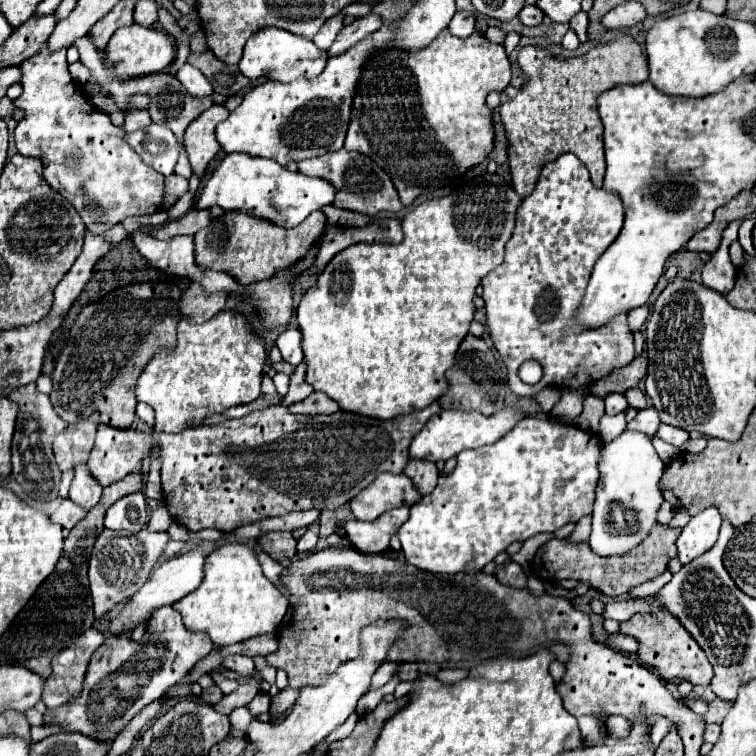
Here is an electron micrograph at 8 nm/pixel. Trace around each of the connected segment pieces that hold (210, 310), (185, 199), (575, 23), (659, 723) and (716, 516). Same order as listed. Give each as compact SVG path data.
M192 281L188 291L184 293L184 299L180 299L180 307L184 307L184 311L180 311L180 313L192 315L192 319L196 319L196 323L204 323L204 319L222 311L226 301L228 301L226 291L218 291L218 293L210 295L200 287L200 283Z
M188 191L188 193L184 193L170 209L168 209L168 217L170 219L178 219L178 217L182 217L190 207L192 207L192 199L194 199L194 195Z
M580 11L569 22L569 27L576 31L580 43L588 40L587 29L589 22L588 14L584 11Z
M657 716L654 725L652 725L652 731L650 731L650 741L652 745L660 743L662 739L666 736L666 718L662 716Z
M708 507L688 521L688 525L682 529L676 541L678 559L682 565L696 559L716 543L720 523L722 517L716 507Z

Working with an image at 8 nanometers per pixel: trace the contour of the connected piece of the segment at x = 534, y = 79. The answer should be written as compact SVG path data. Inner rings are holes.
M626 33L612 41L592 47L586 55L562 59L550 55L542 47L520 47L518 65L524 73L524 83L518 95L500 105L502 129L508 145L508 167L516 193L526 197L532 191L544 163L560 153L576 153L588 167L596 187L604 179L604 147L602 121L596 111L596 97L620 83L642 83L648 79L648 63L640 43Z

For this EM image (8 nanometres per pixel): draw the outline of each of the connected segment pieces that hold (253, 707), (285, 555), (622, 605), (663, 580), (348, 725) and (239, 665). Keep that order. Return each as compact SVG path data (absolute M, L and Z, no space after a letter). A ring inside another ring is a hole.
M258 693L246 707L248 707L248 711L250 711L252 715L260 715L260 713L264 713L264 711L270 709L270 695Z
M268 531L258 537L260 547L274 561L296 557L296 539L290 531Z
M626 599L626 601L608 601L604 605L604 613L602 617L610 617L616 621L624 621L630 619L632 613L646 613L650 611L650 605L646 601L636 601L636 599Z
M664 571L662 575L658 575L656 579L652 579L652 581L646 581L646 583L642 583L642 585L638 585L638 587L634 587L632 591L630 591L630 595L632 597L642 597L642 595L654 595L654 593L658 593L668 581L672 579L672 573L670 571Z
M350 715L344 725L340 725L336 731L332 731L332 735L328 735L328 741L338 741L338 739L342 739L342 737L348 737L348 735L352 733L356 721L358 721L358 715Z
M228 655L224 657L224 663L222 663L226 669L232 669L236 673L240 673L242 677L248 677L254 673L254 661L246 655Z

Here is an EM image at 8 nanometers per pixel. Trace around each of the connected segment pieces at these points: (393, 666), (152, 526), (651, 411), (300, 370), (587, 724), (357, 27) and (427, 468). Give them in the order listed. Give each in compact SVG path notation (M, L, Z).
M386 661L382 667L378 667L376 675L372 677L372 687L370 687L370 689L378 689L378 687L382 687L384 683L388 683L390 675L392 675L394 671L398 671L398 665L400 665L400 663L396 663L396 661Z
M160 501L160 505L156 509L152 509L152 515L150 515L150 521L146 525L146 529L150 531L166 531L172 523L172 517L168 513L168 509L164 507L164 501Z
M646 407L646 409L642 409L642 411L638 411L638 415L636 415L636 419L634 421L630 421L628 423L628 429L638 429L640 433L644 433L644 435L648 435L648 437L652 437L656 431L658 431L658 427L660 427L660 417L658 417L658 413L656 413L656 409L654 407Z
M300 363L300 365L296 367L294 375L290 377L290 391L284 395L282 405L290 407L290 405L294 405L294 403L304 401L304 399L312 393L312 389L310 389L310 387L306 385L306 381L304 381L304 373L306 373L306 367L304 367L304 363Z
M590 715L579 717L578 726L582 738L593 743L601 743L607 735L599 720Z
M376 15L360 17L352 25L342 27L342 31L338 33L336 41L332 43L332 47L328 51L328 57L334 57L334 55L340 55L340 53L348 51L352 45L360 43L362 39L372 35L376 29L380 29L380 19L376 19Z
M410 459L410 463L404 469L404 473L408 473L408 477L416 483L416 489L422 495L428 495L428 491L432 491L436 487L438 467L432 461L426 461L426 459Z

